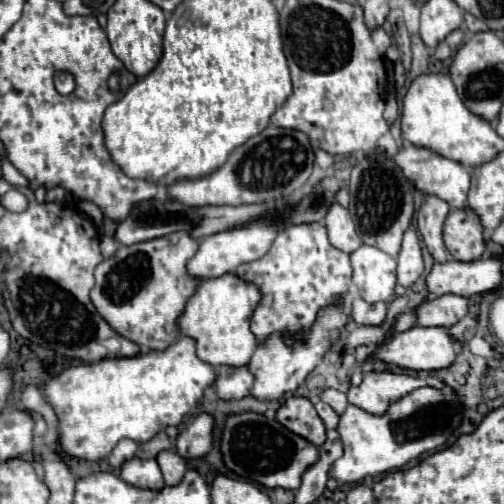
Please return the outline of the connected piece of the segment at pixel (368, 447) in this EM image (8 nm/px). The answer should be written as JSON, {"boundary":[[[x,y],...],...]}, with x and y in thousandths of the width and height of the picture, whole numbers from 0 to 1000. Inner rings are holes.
{"boundary":[[[839,766],[808,786],[784,794],[756,825],[732,821],[712,806],[692,802],[673,829],[669,857],[681,877],[681,905],[661,921],[653,944],[677,960],[708,960],[724,944],[744,944],[804,925],[815,913],[835,909],[843,897],[859,897],[883,885],[899,857],[919,837],[919,794],[895,770]]]}

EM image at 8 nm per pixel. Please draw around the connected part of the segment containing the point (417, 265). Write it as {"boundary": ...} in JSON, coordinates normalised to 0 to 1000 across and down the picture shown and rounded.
{"boundary":[[[808,456],[800,468],[800,488],[788,512],[792,528],[788,528],[788,560],[796,567],[804,563],[819,563],[827,560],[827,552],[839,544],[839,504],[835,504],[835,484],[831,484],[831,468],[823,456]]]}

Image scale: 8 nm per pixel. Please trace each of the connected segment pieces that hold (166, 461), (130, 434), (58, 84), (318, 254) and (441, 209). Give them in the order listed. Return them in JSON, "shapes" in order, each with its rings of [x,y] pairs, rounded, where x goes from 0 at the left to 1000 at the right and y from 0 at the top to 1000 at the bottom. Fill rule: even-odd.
{"shapes":[[[[347,893],[315,897],[312,917],[315,917],[315,929],[323,937],[323,948],[327,948],[331,964],[347,964],[363,952],[363,944],[371,937],[371,925],[367,925],[367,913]]],[[[359,667],[323,698],[296,694],[260,710],[204,710],[185,722],[141,726],[117,746],[101,750],[89,762],[85,782],[89,794],[113,817],[117,873],[125,893],[145,909],[196,913],[216,905],[224,885],[244,869],[260,869],[276,881],[288,881],[331,845],[355,845],[363,825],[391,806],[391,798],[403,790],[407,774],[427,758],[427,750],[431,730],[391,710],[387,675],[375,667]]],[[[117,147],[113,159],[109,159],[109,175],[113,175],[121,187],[137,187],[137,183],[145,183],[145,175],[149,175],[149,159],[145,159],[145,151],[137,151],[137,147]]],[[[637,440],[569,448],[518,516],[478,524],[466,540],[482,556],[494,556],[518,571],[522,595],[510,607],[510,619],[502,619],[498,635],[502,663],[514,679],[546,655],[585,659],[613,651],[613,643],[621,643],[629,631],[633,611],[688,587],[700,544],[692,504],[657,488],[649,452]]],[[[843,389],[839,409],[827,425],[827,448],[843,476],[847,496],[867,520],[887,516],[887,496],[879,484],[879,440],[891,425],[891,405],[867,389]]]]}

